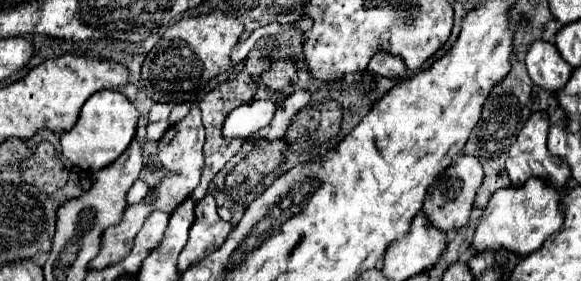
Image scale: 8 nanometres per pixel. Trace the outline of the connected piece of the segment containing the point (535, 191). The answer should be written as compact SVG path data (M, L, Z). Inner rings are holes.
M527 180L523 188L501 188L489 200L479 226L473 238L473 252L481 250L499 250L505 248L507 252L527 256L541 248L541 244L555 234L563 226L563 202L565 192L551 192L543 180Z

